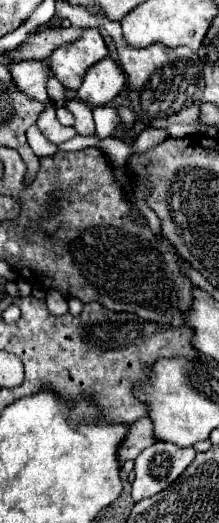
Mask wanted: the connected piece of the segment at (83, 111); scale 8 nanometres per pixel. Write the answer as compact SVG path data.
M66 100L64 104L74 114L74 130L82 136L94 134L94 120L92 120L92 108L80 100Z

